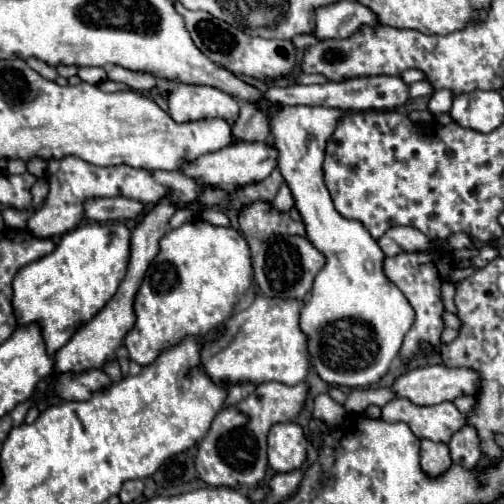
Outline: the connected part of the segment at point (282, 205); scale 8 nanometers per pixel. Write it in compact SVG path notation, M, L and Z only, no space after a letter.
M285 182L280 187L272 203L273 206L280 212L288 212L293 207L293 196Z

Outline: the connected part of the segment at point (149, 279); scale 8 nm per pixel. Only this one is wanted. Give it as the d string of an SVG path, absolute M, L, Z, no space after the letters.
M205 220L187 222L167 232L135 296L135 326L125 336L129 358L139 366L151 364L159 352L185 336L205 336L219 328L251 284L251 252L235 228L213 226Z

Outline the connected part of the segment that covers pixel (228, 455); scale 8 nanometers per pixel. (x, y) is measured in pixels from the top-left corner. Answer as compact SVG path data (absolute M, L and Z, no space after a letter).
M263 382L251 392L255 398L243 400L237 406L223 408L215 416L207 436L199 444L195 456L195 470L199 478L209 486L257 486L267 474L269 428L283 420L295 420L305 404L307 392L307 382L299 382L297 386L287 386L281 382Z

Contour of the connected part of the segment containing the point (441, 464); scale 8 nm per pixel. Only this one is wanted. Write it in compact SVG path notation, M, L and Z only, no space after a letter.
M421 440L421 470L429 478L439 478L451 468L451 456L447 444Z

